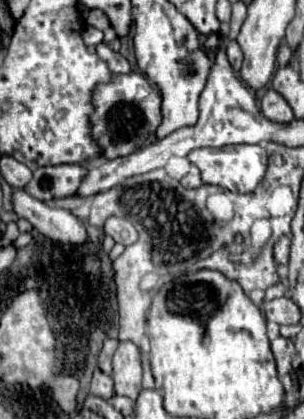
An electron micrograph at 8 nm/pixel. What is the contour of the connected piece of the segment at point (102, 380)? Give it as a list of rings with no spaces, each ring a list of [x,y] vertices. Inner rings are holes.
[[[99,368],[93,372],[93,378],[91,378],[91,394],[101,396],[101,398],[113,396],[113,380],[111,376],[103,374]]]

